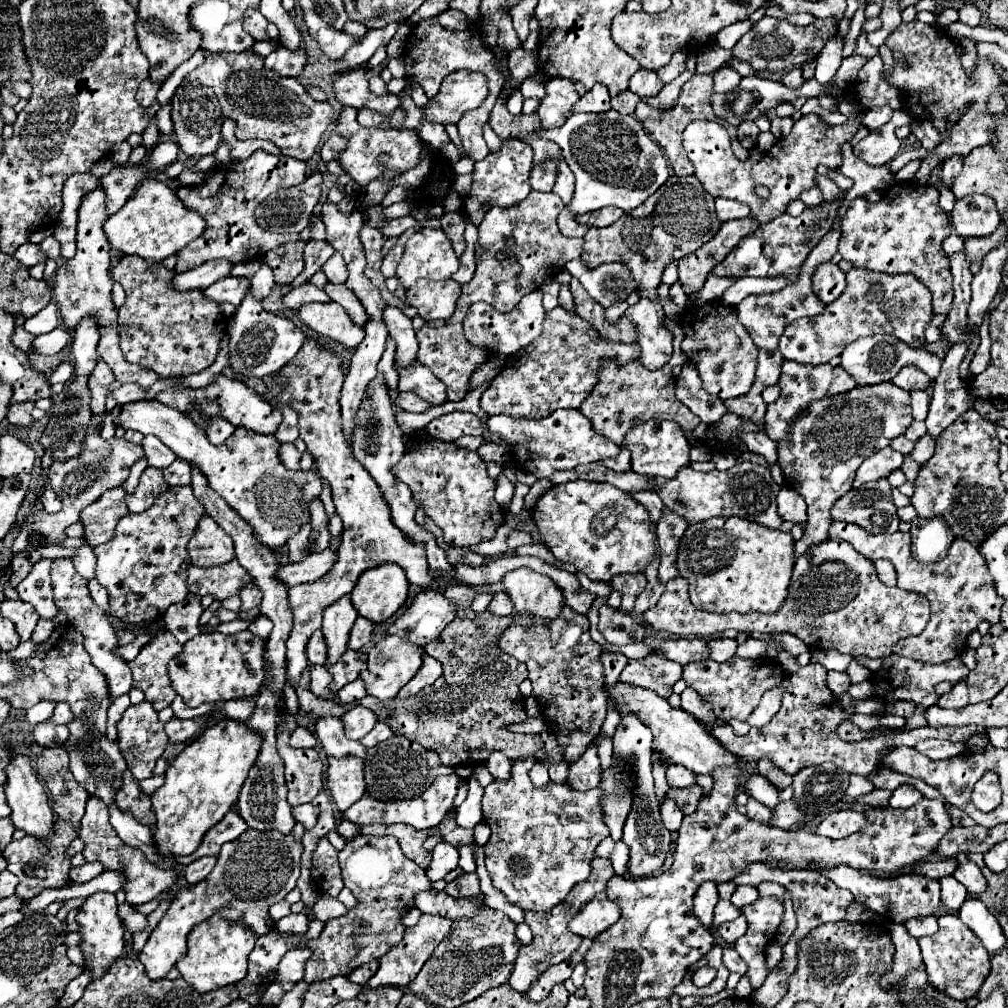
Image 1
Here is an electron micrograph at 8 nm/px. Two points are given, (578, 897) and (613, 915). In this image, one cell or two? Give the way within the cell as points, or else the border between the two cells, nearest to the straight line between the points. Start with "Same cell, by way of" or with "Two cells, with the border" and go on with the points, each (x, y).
Two cells, with the border (583, 938), (572, 933), (568, 925), (598, 893), (605, 891)

